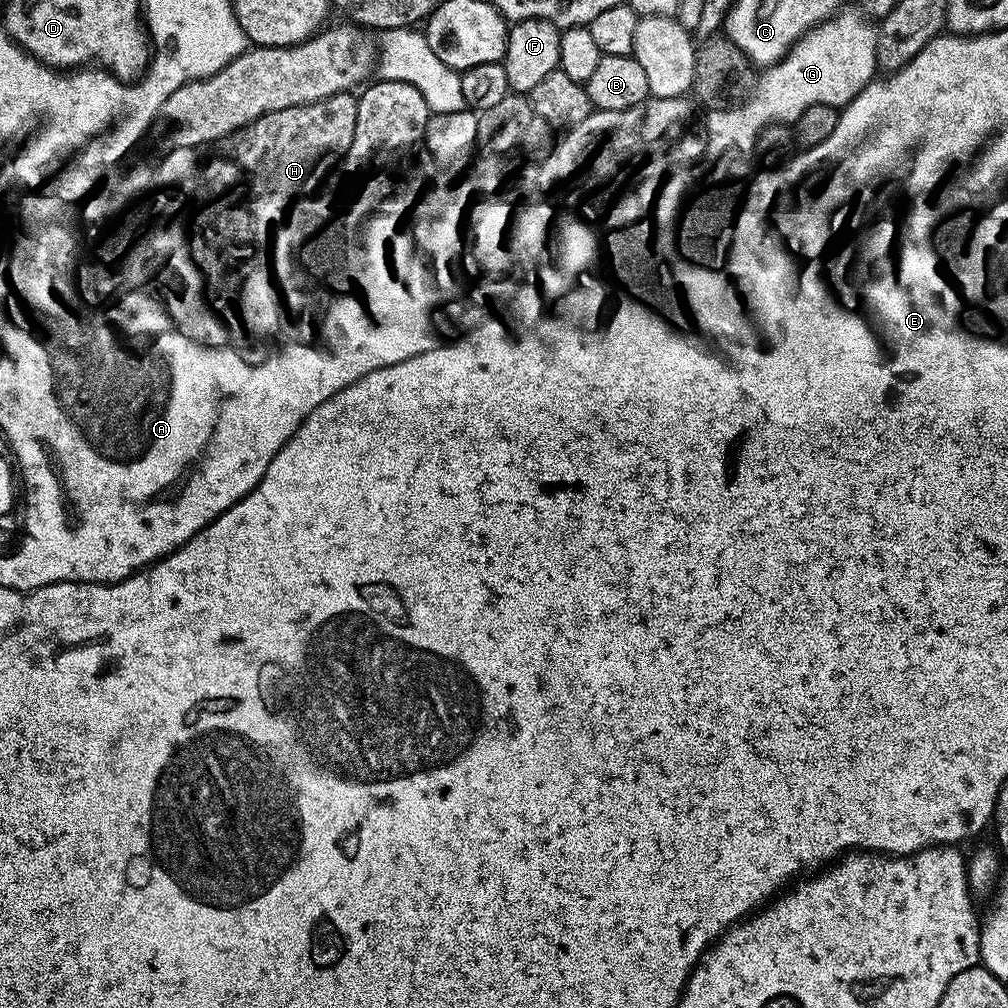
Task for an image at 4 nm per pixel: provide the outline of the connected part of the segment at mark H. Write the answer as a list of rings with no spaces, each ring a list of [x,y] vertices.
[[[339,92],[333,96],[322,98],[316,102],[309,104],[302,104],[290,106],[284,110],[274,110],[270,114],[262,114],[262,118],[258,118],[254,122],[250,122],[245,128],[239,128],[238,131],[233,132],[231,136],[227,137],[226,145],[228,144],[227,155],[235,160],[240,165],[245,173],[253,172],[256,176],[261,176],[268,185],[267,191],[282,205],[282,224],[288,227],[290,235],[296,239],[296,242],[303,242],[309,240],[310,237],[316,235],[318,232],[325,231],[329,227],[328,219],[336,212],[336,191],[339,190],[340,172],[336,167],[339,166],[343,160],[349,159],[348,151],[354,142],[354,122],[358,122],[358,106],[356,105],[357,97],[352,92]]]

